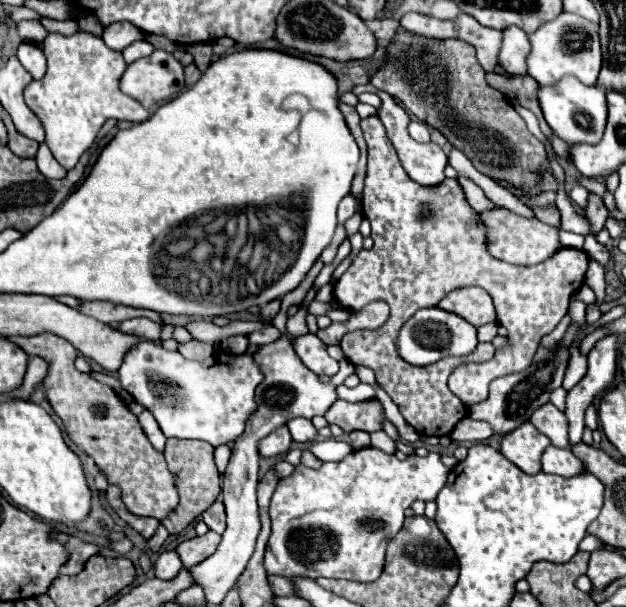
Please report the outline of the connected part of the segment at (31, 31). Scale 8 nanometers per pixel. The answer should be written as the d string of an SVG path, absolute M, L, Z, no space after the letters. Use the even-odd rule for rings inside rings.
M22 20L22 22L18 22L16 30L18 30L20 38L24 42L30 42L30 44L42 44L44 38L46 38L46 34L48 34L46 28L40 22L34 22L34 20Z

